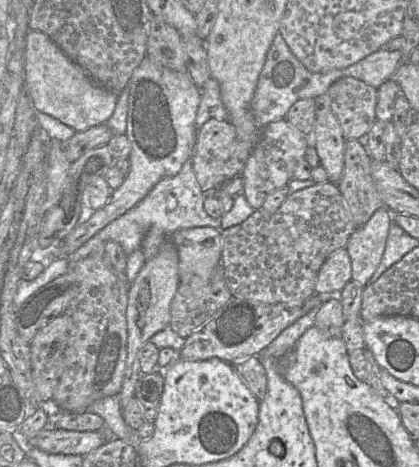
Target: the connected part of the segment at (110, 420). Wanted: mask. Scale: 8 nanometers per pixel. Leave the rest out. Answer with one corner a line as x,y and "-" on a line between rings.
109,396
91,404
86,412
99,415
105,422
105,428
114,434
114,437
126,442
139,442
136,431
131,429
122,416
122,407
119,396

